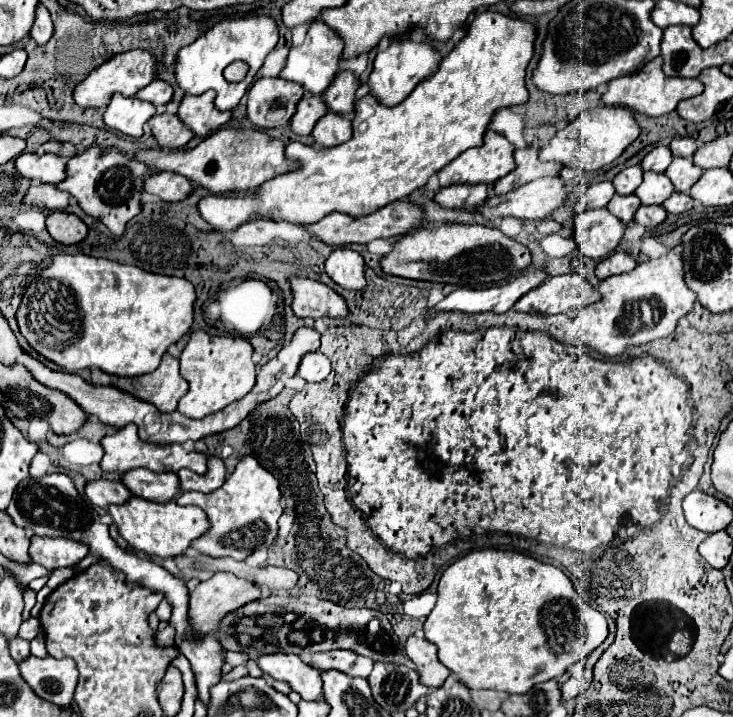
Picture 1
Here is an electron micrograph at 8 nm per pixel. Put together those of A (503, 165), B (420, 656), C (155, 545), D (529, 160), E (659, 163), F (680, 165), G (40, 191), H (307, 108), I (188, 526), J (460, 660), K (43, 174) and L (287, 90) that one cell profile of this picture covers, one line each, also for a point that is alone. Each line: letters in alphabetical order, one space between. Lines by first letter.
A
B
C I
D
E
F
G
H
J
K
L

